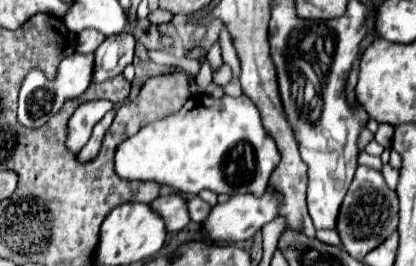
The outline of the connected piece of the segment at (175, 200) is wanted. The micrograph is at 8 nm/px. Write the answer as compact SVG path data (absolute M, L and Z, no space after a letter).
M179 193L157 197L149 207L165 221L165 227L169 233L181 231L191 221L187 213L187 203Z

